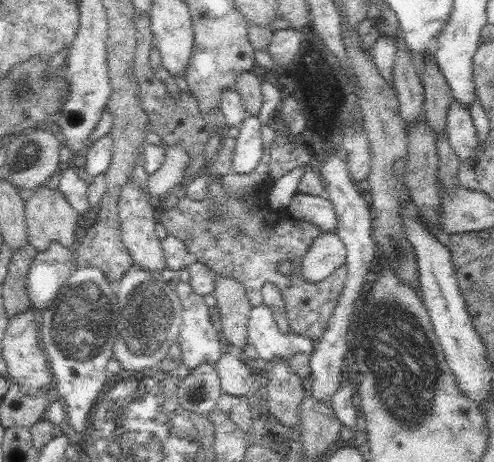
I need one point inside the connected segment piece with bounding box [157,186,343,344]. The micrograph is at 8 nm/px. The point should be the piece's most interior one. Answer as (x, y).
(209, 241)

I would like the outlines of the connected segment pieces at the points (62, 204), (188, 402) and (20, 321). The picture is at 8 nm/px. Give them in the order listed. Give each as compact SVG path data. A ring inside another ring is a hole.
M47 184L37 188L33 194L25 194L25 226L27 226L27 236L29 244L35 246L37 252L45 252L51 248L53 242L59 242L61 246L73 250L77 240L73 232L77 232L77 216L73 208L67 204L65 196L59 194L59 190L49 190Z
M203 362L199 368L191 370L185 378L181 378L177 386L179 406L187 412L209 414L217 410L217 400L221 396L219 374L211 362Z
M33 304L27 312L21 312L9 318L1 340L1 356L7 364L7 376L13 378L23 394L37 394L37 392L53 392L53 372L49 368L49 360L39 344L39 314L33 310Z

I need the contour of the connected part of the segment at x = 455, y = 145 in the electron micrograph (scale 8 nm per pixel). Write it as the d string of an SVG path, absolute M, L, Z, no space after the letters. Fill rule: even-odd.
M451 100L447 108L447 122L445 122L445 132L447 132L447 142L457 156L459 164L463 160L475 162L475 152L477 152L477 130L473 126L471 110L465 108L459 100Z

